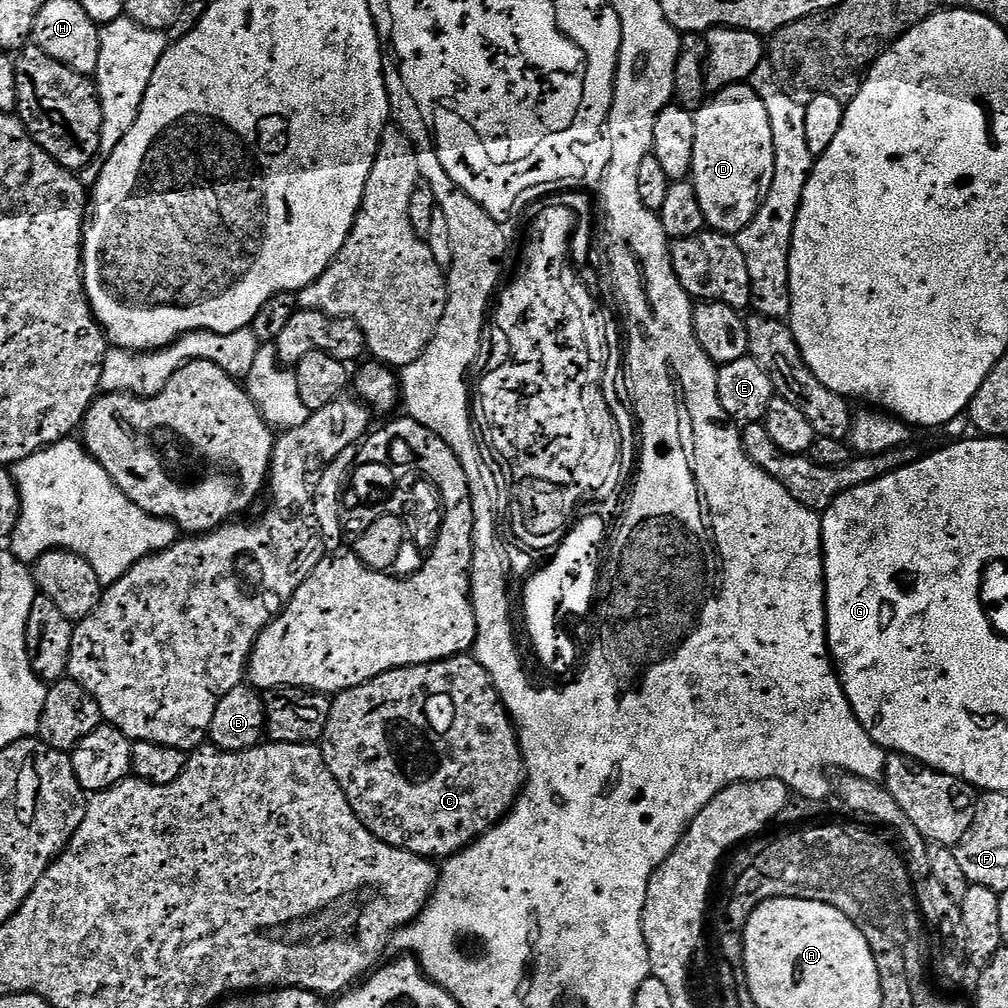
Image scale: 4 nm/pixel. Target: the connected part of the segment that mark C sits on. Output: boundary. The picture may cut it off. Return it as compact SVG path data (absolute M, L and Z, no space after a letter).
M468 654L451 656L448 660L435 660L433 664L412 664L408 668L392 668L365 684L360 684L356 688L347 688L345 692L339 693L332 700L330 718L326 722L326 730L322 737L322 747L328 769L332 771L334 778L348 795L348 800L360 819L381 833L397 828L402 835L412 836L412 841L407 841L406 847L416 856L447 858L456 852L461 852L479 836L487 834L495 824L500 823L512 811L513 804L520 798L526 779L518 729L512 717L504 709L504 704L500 700L500 691L494 686L491 674Z

